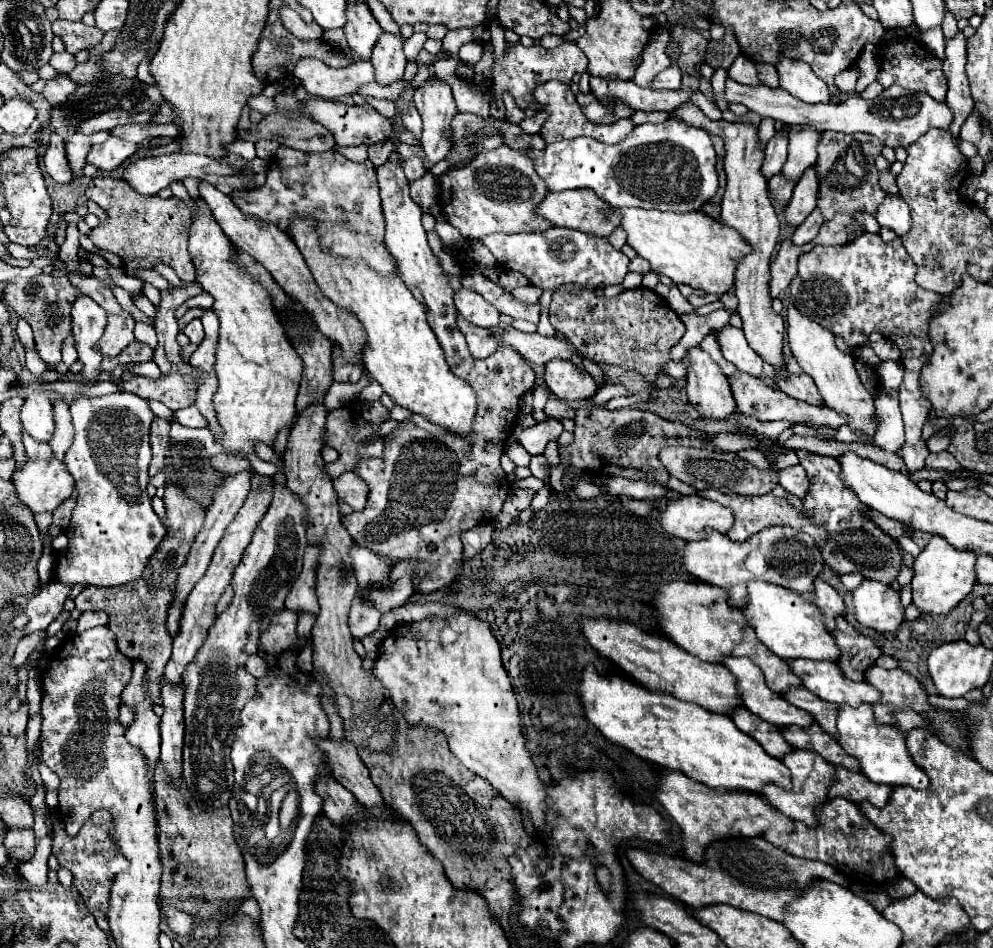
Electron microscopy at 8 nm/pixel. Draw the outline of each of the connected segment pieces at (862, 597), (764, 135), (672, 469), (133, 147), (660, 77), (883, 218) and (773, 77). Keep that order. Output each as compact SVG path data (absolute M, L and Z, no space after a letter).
M864 579L852 591L852 597L854 597L854 617L860 625L874 629L878 633L894 633L900 627L904 619L904 607L900 605L900 595L890 585Z
M764 117L758 128L761 128L758 132L758 141L760 141L760 145L764 147L764 145L766 145L775 135L775 120Z
M668 447L668 449L660 451L660 461L672 477L696 487L698 491L718 489L722 493L766 495L778 483L776 469L758 471L734 453L716 453L716 451L710 451L710 449L696 449L696 447Z
M108 137L108 141L104 141L102 145L92 145L92 149L88 153L88 163L96 165L98 169L112 171L118 165L122 165L136 151L138 151L136 143L130 143L130 141L124 141L118 137Z
M674 64L654 77L650 89L656 89L656 91L664 91L664 89L666 91L676 91L676 89L680 89L681 81L682 73L678 71L678 67Z
M888 195L888 199L878 207L876 219L882 227L890 227L898 237L908 235L908 231L912 229L912 217L906 201L894 195Z
M760 63L756 65L758 67L758 75L760 75L760 81L768 87L778 87L778 73L774 69L774 65L768 65L768 63Z

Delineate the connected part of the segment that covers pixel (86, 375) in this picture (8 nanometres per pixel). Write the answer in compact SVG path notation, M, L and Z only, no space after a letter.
M80 295L72 305L72 335L76 339L78 361L82 363L80 385L96 385L104 355L98 349L98 341L106 327L106 311L86 295Z

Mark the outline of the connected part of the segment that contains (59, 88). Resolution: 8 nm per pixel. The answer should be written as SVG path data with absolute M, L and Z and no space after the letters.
M60 75L58 79L48 81L48 85L46 85L42 95L48 99L48 103L62 105L62 103L68 101L68 95L74 93L74 89L76 89L76 83L70 81L66 75Z

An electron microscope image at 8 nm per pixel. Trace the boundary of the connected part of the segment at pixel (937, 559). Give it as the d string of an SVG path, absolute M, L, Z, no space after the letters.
M932 537L924 551L914 561L914 577L912 577L912 595L914 605L922 615L944 615L950 613L976 583L974 573L976 555L970 551L956 551L942 537Z

